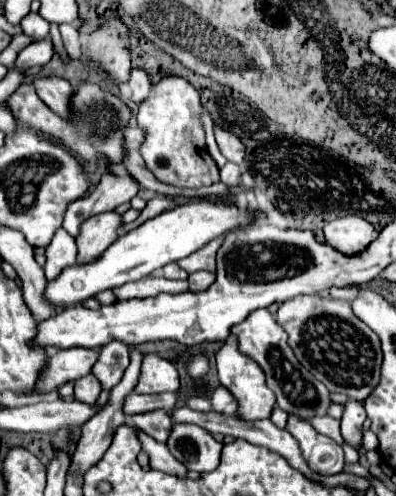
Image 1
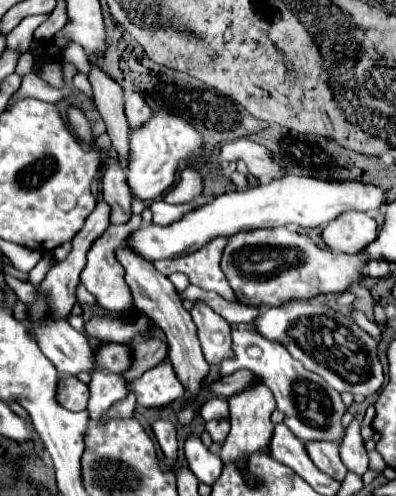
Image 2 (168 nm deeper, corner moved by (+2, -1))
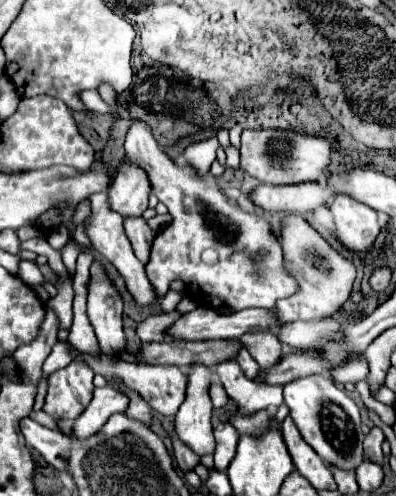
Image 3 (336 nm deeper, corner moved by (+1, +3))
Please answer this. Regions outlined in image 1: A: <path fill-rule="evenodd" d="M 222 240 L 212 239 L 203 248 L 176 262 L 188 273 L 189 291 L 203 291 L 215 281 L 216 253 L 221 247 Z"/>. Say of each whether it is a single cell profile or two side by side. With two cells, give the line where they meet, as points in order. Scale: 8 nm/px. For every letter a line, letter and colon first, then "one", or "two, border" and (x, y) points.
A: two, border (215, 272), (202, 269), (188, 274)

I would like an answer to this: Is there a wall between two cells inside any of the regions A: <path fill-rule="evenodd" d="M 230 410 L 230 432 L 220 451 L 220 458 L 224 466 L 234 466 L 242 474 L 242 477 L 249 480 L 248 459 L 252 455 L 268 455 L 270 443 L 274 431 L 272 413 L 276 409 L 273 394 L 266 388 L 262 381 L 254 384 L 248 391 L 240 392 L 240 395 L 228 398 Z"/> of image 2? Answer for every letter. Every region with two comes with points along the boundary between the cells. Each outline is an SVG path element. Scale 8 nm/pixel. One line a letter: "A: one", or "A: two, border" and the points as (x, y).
A: one

